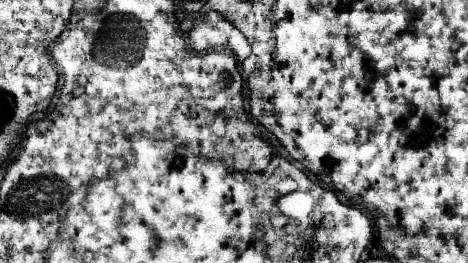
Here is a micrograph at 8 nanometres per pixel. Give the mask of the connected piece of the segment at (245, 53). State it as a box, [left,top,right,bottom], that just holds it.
[228,32,250,60]

